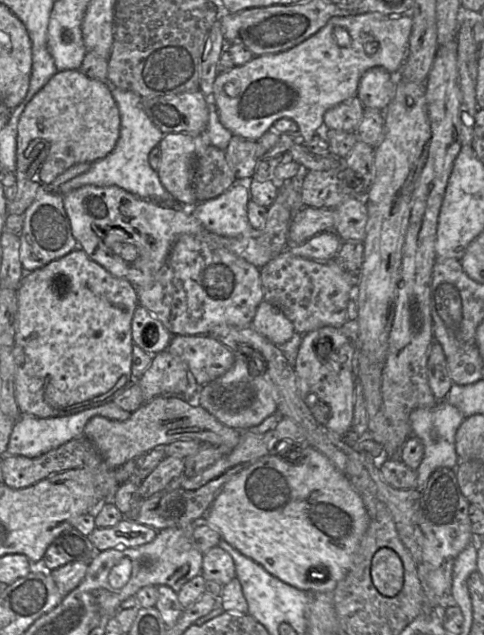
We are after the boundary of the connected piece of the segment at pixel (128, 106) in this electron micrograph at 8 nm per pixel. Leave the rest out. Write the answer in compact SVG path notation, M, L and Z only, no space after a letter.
M108 85L120 113L120 136L113 151L106 157L91 163L88 171L62 184L57 192L61 196L85 185L98 187L117 186L127 192L159 204L177 203L162 185L157 171L151 168L148 157L153 148L159 147L164 135L149 119L142 98L133 92Z

